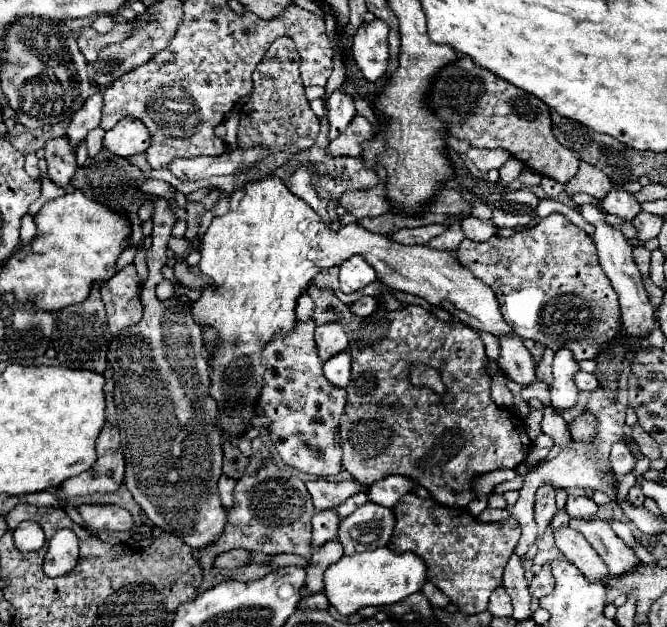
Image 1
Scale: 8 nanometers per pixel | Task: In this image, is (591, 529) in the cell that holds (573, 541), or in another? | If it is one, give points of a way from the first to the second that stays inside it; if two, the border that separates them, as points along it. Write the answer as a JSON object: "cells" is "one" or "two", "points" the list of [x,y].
{"cells":"two","points":[[568,525],[569,528],[579,531],[587,539],[587,542],[590,542],[591,548],[603,559],[610,574]]}

